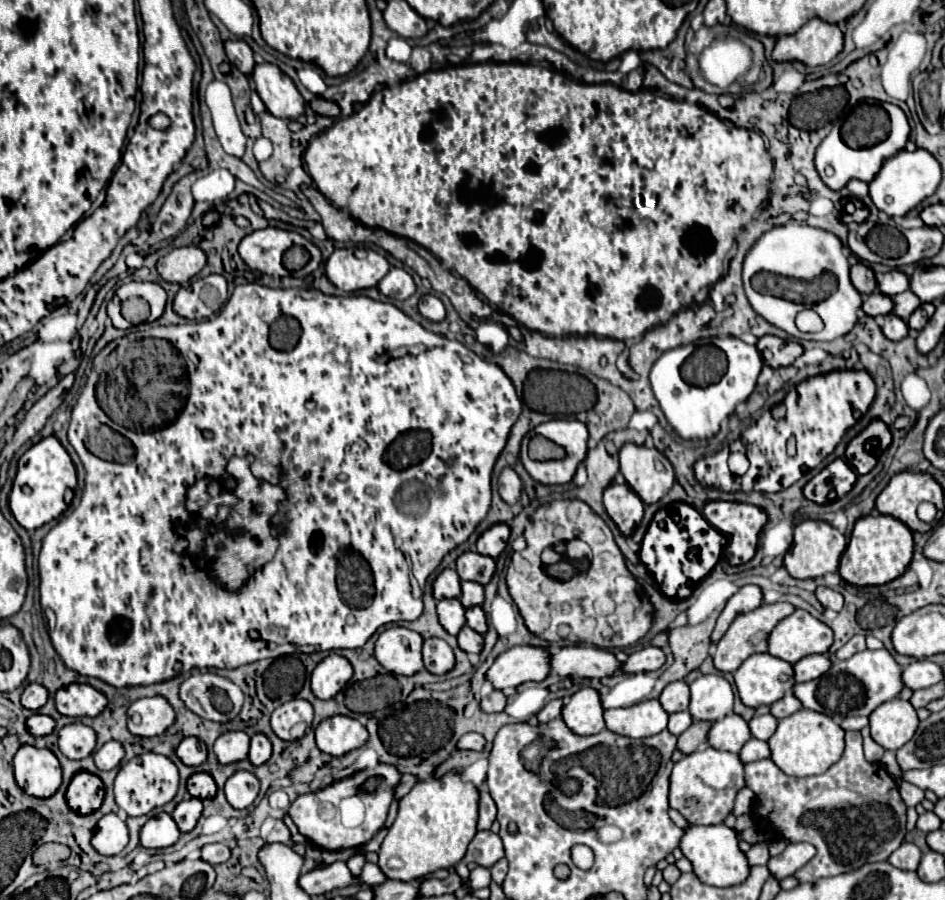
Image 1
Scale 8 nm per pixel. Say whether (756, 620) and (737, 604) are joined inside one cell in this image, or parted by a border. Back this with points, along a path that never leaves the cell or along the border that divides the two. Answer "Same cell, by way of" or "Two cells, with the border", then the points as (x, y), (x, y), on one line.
Two cells, with the border (713, 650), (721, 640), (721, 637), (727, 632), (729, 625), (739, 615), (750, 613), (762, 604)

